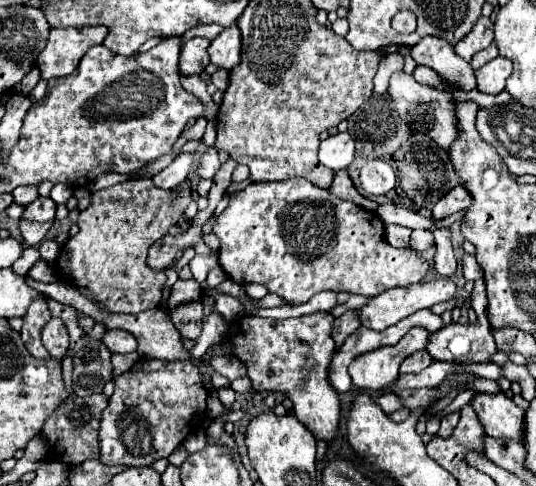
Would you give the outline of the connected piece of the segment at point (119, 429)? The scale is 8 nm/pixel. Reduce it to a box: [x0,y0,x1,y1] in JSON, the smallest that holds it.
[99,358,209,466]

